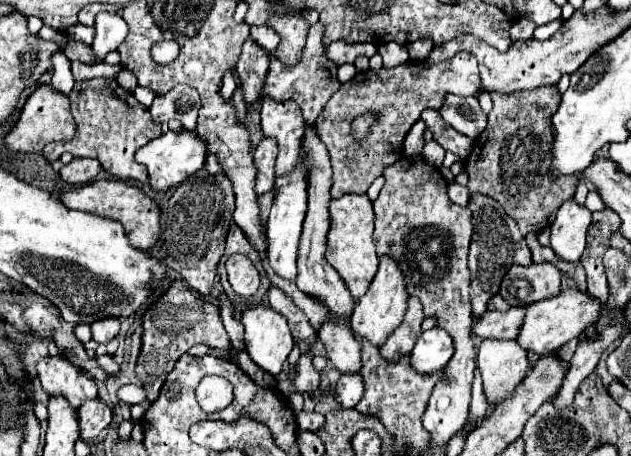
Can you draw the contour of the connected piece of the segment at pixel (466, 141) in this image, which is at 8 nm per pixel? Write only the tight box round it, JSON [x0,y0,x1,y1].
[421,109,471,159]

